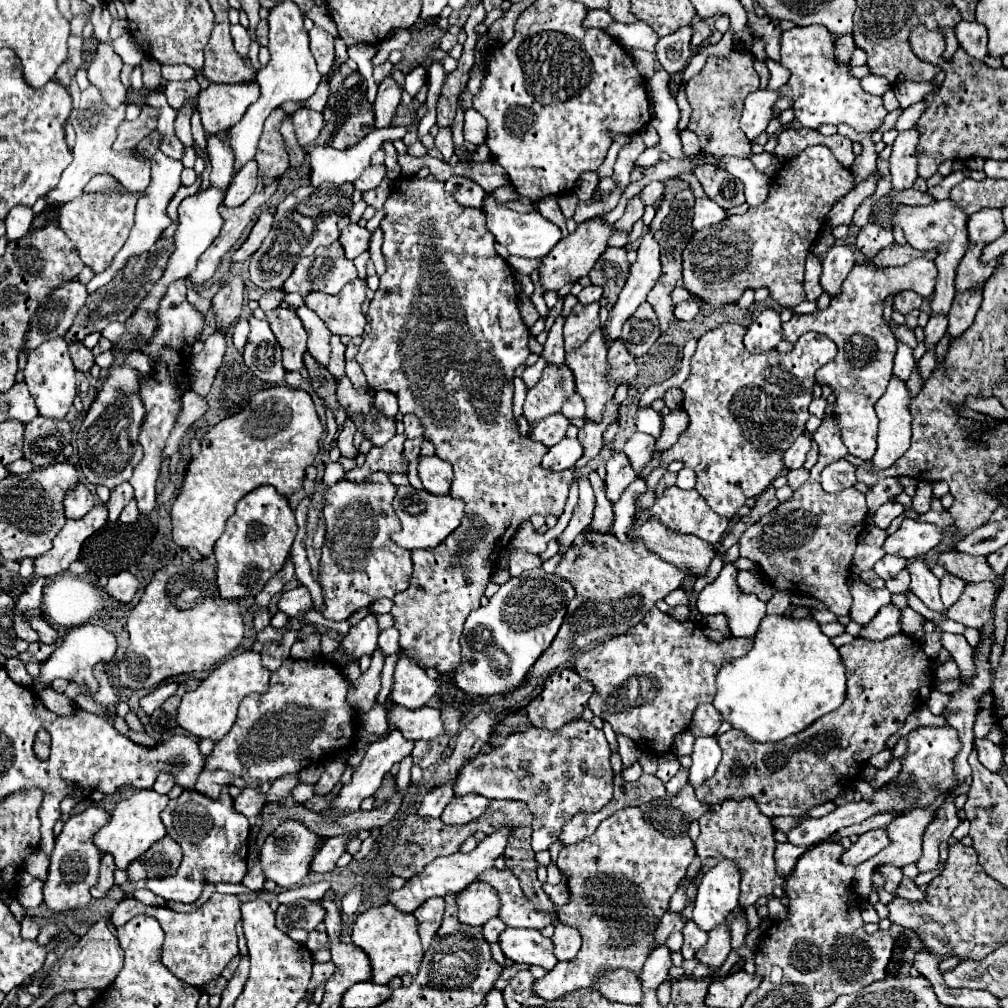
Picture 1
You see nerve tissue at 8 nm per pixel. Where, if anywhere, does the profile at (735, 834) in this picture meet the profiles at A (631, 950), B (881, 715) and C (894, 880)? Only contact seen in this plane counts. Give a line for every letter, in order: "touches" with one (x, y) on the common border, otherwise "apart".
A: touches (695, 848)
B: touches (742, 799)
C: apart

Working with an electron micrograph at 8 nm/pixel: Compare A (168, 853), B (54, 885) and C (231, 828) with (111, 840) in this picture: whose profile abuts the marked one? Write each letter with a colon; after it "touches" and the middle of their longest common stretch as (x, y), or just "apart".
A: touches (153, 845)
B: touches (95, 834)
C: touches (161, 818)

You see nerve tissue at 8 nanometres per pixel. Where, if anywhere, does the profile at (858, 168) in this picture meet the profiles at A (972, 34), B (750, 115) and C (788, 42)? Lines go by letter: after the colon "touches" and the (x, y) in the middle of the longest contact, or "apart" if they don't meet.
A: apart
B: apart
C: touches (852, 128)

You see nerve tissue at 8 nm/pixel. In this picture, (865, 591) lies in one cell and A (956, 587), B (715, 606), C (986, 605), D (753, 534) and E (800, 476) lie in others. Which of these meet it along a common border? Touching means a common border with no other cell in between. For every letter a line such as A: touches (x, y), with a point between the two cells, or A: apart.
A: apart
B: apart
C: apart
D: touches (851, 595)
E: apart

